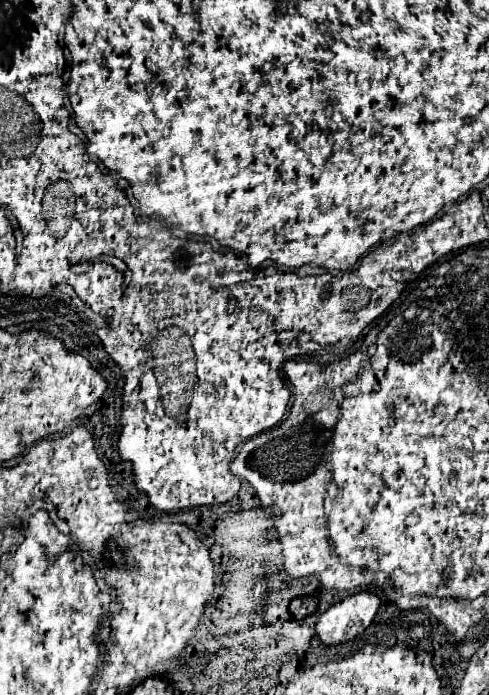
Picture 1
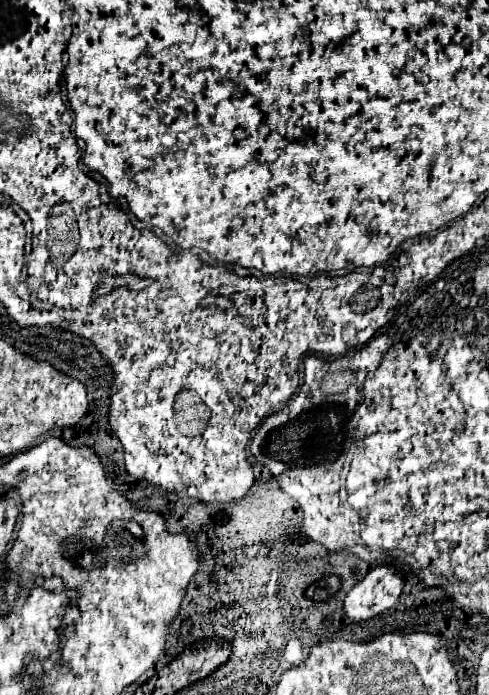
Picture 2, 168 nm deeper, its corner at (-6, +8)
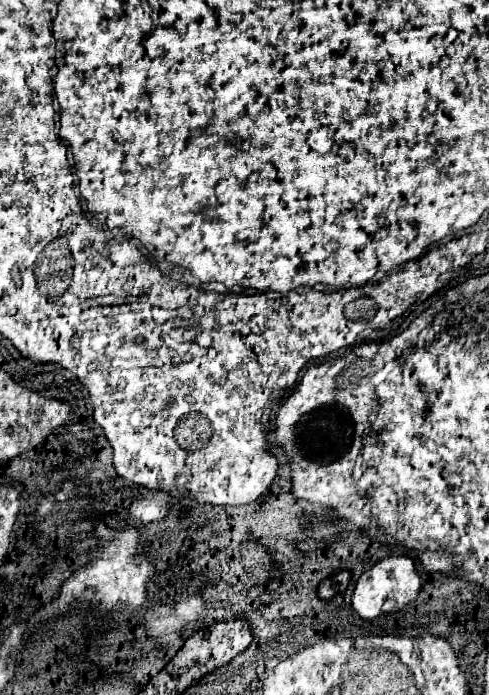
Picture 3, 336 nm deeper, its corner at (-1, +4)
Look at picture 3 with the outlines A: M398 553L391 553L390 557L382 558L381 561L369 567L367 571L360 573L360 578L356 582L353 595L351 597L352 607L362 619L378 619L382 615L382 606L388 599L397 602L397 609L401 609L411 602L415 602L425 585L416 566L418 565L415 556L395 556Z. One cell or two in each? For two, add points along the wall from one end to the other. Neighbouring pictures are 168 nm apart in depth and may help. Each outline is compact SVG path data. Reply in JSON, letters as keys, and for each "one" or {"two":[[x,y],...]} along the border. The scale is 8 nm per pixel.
{"A":"one"}

